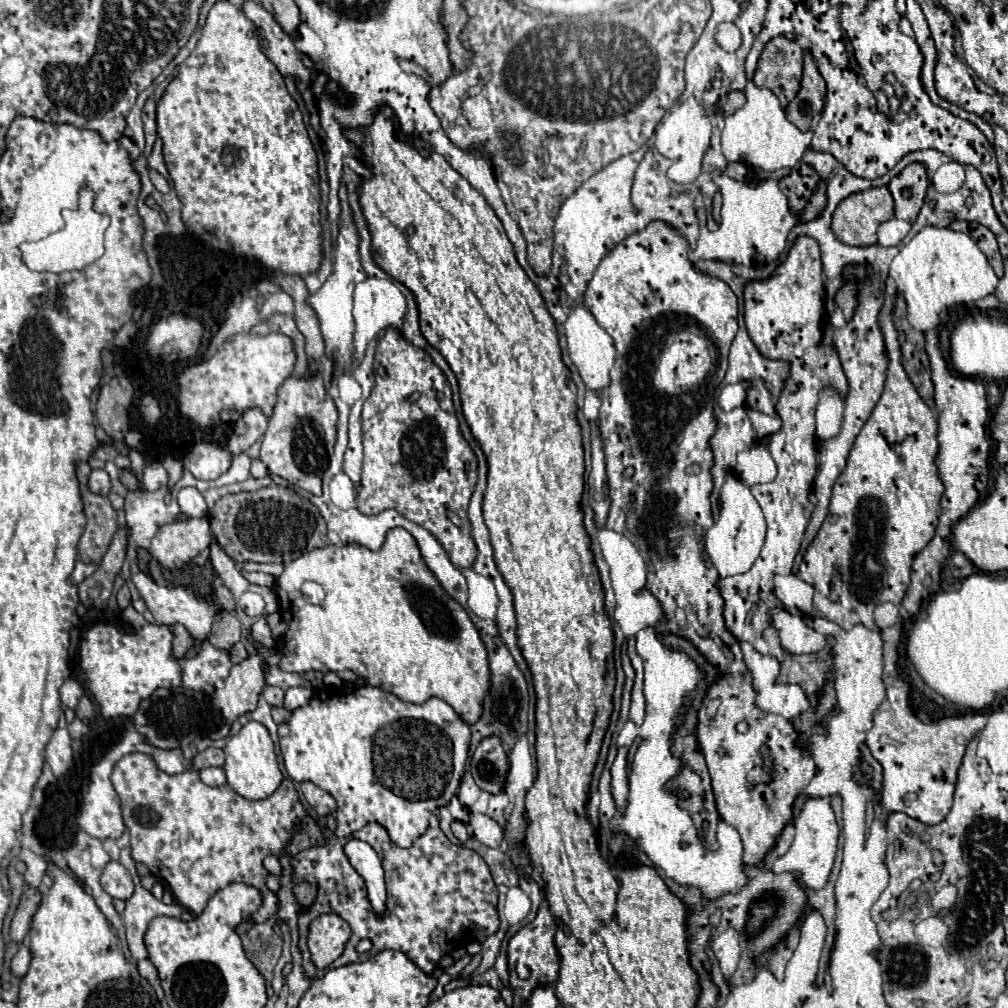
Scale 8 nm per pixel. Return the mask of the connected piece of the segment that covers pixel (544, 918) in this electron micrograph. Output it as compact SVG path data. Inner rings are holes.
M544 902L536 914L536 918L520 928L518 936L512 936L508 942L508 970L510 984L514 988L514 1004L524 1004L532 990L540 984L552 984L558 978L560 970L560 954L554 942L554 934L558 930L558 920L550 912L550 906Z

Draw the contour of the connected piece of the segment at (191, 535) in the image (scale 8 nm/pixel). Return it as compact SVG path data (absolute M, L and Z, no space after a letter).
M190 518L184 522L172 522L160 528L154 536L150 554L164 568L182 568L196 558L212 542L208 518Z

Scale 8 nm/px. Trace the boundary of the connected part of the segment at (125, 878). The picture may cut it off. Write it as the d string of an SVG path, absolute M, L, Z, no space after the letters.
M108 862L102 878L100 878L102 888L112 896L112 898L122 898L126 900L128 896L132 896L134 892L134 884L132 878L128 874L128 870L120 864L120 862Z

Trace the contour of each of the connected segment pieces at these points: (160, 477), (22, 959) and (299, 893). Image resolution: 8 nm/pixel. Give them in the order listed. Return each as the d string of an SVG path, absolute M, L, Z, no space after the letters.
M160 462L146 464L144 474L142 474L144 490L148 490L148 492L158 490L160 486L166 486L166 482L168 482L168 472L166 472L166 468Z
M22 944L20 950L18 950L18 954L12 960L12 972L16 976L24 976L24 972L28 970L28 966L30 966L30 948Z
M308 882L296 884L294 887L294 895L301 907L310 907L316 897L317 886Z

